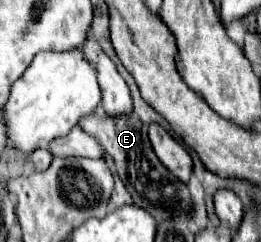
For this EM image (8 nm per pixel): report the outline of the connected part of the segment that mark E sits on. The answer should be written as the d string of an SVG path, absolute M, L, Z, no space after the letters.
M94 113L88 117L82 117L80 121L82 129L96 137L96 141L104 147L104 151L114 159L116 171L120 179L124 181L128 193L134 199L134 205L140 205L144 211L148 211L156 221L170 221L180 215L192 213L192 195L188 187L182 181L176 181L168 169L158 161L158 157L152 151L152 145L148 141L148 127L140 123L140 119L132 115L122 115L122 117L104 117L98 119Z

